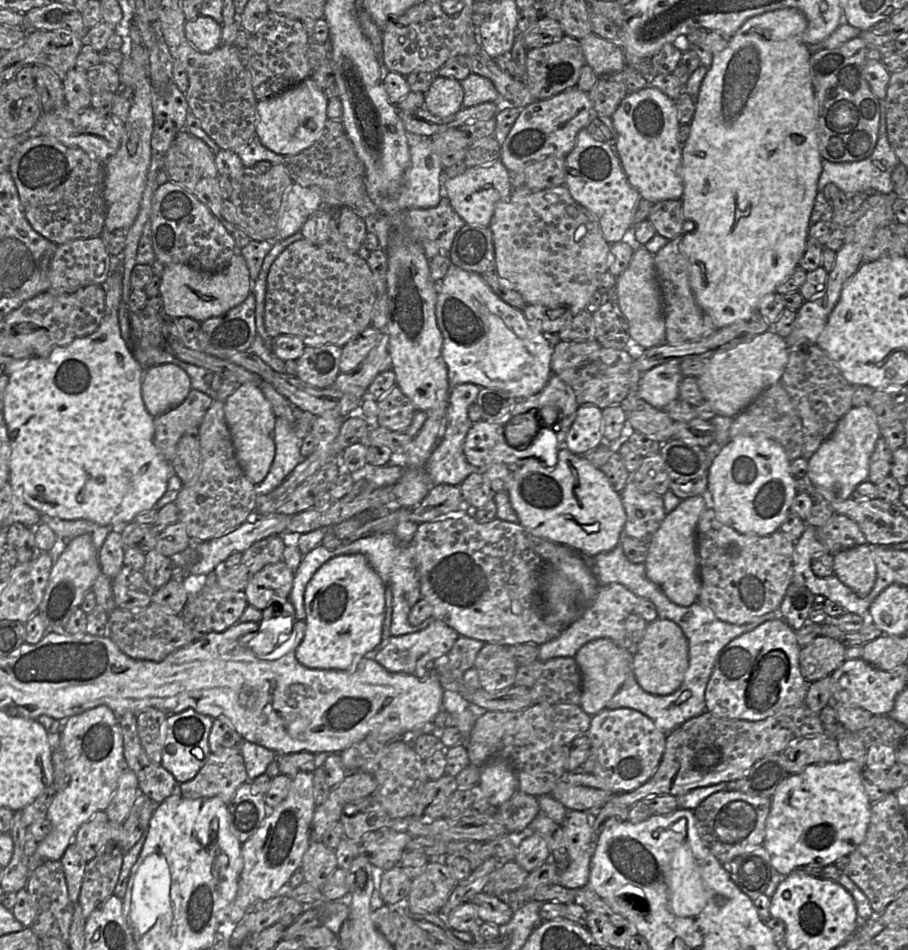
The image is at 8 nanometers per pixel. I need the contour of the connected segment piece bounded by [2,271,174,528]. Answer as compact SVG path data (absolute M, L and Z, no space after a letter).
M115 271L109 274L102 285L106 293L105 313L99 327L92 334L76 338L68 345L55 347L49 355L32 357L25 366L9 375L2 411L11 444L9 483L14 494L40 514L63 520L84 519L113 528L121 528L134 521L138 514L154 508L166 492L169 478L174 475L172 464L164 458L154 444L155 418L148 413L142 397L142 379L145 370L121 335L118 311L122 298L122 281L121 271Z

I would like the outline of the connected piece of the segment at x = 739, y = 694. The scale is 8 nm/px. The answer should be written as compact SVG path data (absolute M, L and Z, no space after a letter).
M783 618L766 621L735 638L721 650L715 661L705 691L706 710L722 718L760 721L781 709L805 704L810 682L801 673L800 651L796 631Z

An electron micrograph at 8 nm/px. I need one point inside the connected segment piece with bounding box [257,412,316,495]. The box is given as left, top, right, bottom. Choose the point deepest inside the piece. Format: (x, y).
(288, 437)

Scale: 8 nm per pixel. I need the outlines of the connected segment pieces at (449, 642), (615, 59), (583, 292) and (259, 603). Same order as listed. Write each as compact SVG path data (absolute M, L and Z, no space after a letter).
M434 619L424 630L401 636L391 636L388 644L377 654L375 660L383 668L391 673L413 674L417 677L424 677L431 673L427 670L426 664L444 656L459 638L459 634L447 624Z
M595 33L579 40L585 62L598 76L615 74L626 67L624 50L619 43L605 40Z
M564 185L540 191L512 189L510 197L504 199L496 205L489 229L493 235L496 273L514 290L520 293L527 304L539 304L550 309L568 307L573 316L576 316L586 309L586 306L589 303L591 297L598 290L601 277L609 269L609 252L611 244L605 240L597 217L588 211L585 207L576 202L571 196L568 188Z
M284 560L266 565L256 573L245 588L250 606L261 611L273 604L284 604L289 600L295 573Z

